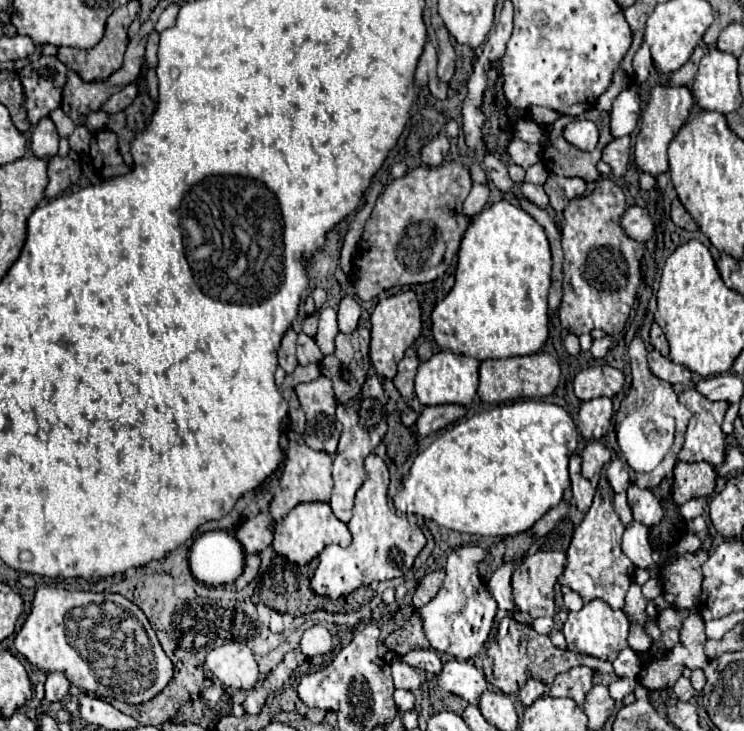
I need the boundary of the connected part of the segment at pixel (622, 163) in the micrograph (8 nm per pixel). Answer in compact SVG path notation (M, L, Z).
M624 136L624 138L612 140L604 148L602 160L612 166L612 174L616 178L622 178L626 174L626 166L628 166L628 160L630 160L630 138Z

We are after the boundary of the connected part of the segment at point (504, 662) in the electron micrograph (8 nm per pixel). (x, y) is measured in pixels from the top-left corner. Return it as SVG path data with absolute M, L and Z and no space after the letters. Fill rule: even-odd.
M506 616L498 628L494 638L488 639L483 650L479 653L482 656L483 672L486 680L502 690L504 694L514 694L528 678L538 678L544 684L552 684L554 678L562 672L568 672L570 668L580 664L580 656L570 650L560 650L552 644L550 636L542 636L532 630L532 626L520 624L514 618Z

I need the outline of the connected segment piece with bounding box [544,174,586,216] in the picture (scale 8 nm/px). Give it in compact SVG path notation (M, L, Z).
M550 174L548 180L544 182L544 190L550 198L550 206L554 208L554 212L560 216L564 206L578 198L578 196L584 196L584 190L586 190L586 182L580 180L580 178L564 178L564 176L556 176L556 174Z

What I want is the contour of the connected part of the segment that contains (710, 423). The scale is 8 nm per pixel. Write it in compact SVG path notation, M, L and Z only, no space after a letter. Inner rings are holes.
M686 388L684 392L680 392L678 400L692 412L688 432L686 432L686 442L684 442L678 458L684 462L708 462L714 468L722 466L722 462L726 458L726 442L724 442L724 432L720 426L722 426L724 414L728 410L728 402L710 402L710 400L706 400L706 396L702 396L694 388Z

